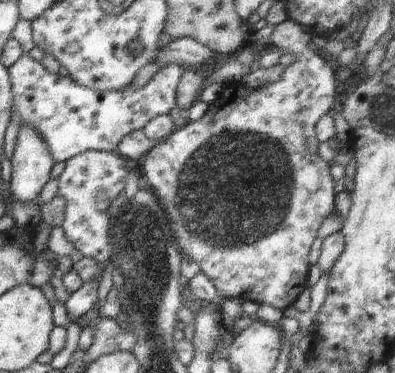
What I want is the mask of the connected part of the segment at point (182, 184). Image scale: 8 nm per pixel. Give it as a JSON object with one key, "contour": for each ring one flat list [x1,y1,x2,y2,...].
{"contour":[[291,19,283,21,275,27,275,31,268,38,279,48,295,57,295,61,285,67,279,81,268,83,263,88,247,87,242,81,226,83,219,96,208,105,204,115,197,121,186,121,178,129,175,129,166,142,155,145,147,155,139,159,138,167,143,170,147,183,151,190,159,197,161,206,165,207,169,217,171,231,175,235,175,243,181,254,189,255,201,268,201,273,211,280,221,298,233,298,267,305,272,308,284,311,289,308,305,289,308,288,310,273,309,253,313,242,317,238,318,231,325,219,335,213,335,189,336,181,330,173,329,163,326,163,317,153,319,142,317,141,315,127,324,116,327,116,334,107,335,101,335,80,334,72,329,63,321,55,318,49,312,44,312,36,299,23,293,23]]}

